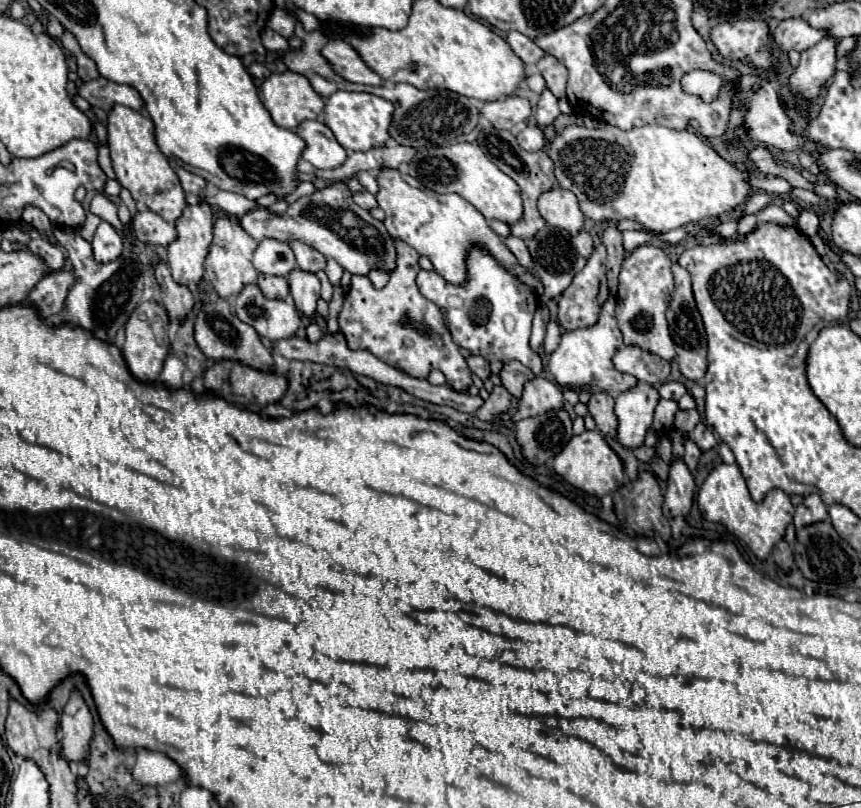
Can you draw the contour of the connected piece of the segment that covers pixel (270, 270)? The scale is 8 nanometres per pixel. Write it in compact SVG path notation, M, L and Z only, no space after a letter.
M263 239L255 249L253 267L265 275L287 277L295 269L295 255L289 243L277 239Z

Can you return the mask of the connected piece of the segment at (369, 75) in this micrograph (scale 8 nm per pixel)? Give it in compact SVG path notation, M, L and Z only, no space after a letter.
M329 39L323 47L323 55L331 61L333 69L347 81L363 85L383 85L383 79L363 63L361 55L347 41Z

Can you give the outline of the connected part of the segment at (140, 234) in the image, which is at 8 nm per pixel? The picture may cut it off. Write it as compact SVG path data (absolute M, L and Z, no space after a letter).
M137 211L135 219L131 221L131 233L147 245L157 245L157 247L167 247L177 239L175 225L163 221L159 215L153 211Z

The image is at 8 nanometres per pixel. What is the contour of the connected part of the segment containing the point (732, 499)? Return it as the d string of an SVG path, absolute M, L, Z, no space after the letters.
M717 465L697 493L699 511L707 521L725 525L739 541L743 541L757 559L767 559L779 539L785 537L787 525L793 521L793 505L781 489L771 489L761 503L755 503L747 491L745 479L737 465Z

